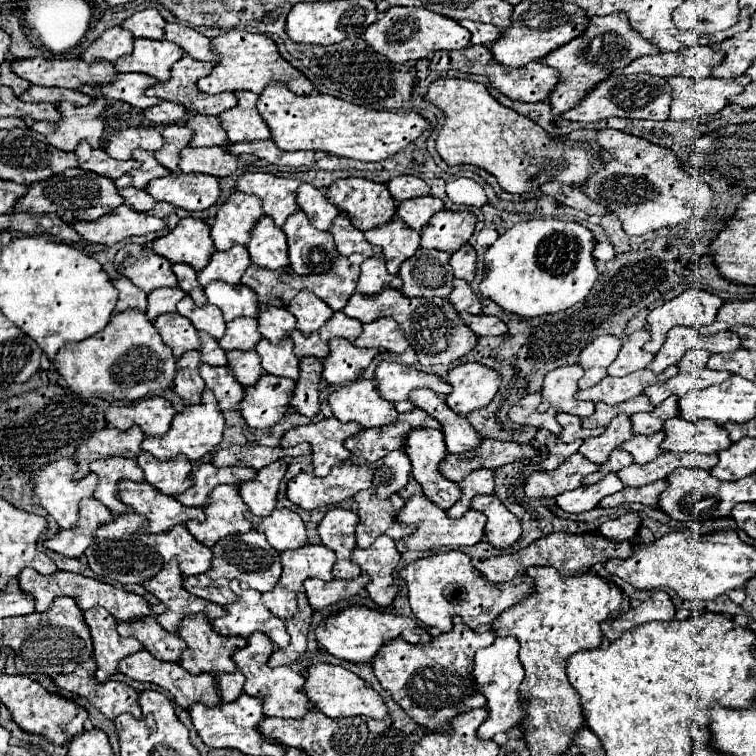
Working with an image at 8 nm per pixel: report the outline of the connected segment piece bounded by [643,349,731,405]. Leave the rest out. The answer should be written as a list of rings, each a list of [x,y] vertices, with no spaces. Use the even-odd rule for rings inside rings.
[[[705,349],[687,351],[677,365],[679,367],[677,377],[657,383],[657,385],[651,385],[643,393],[649,395],[653,405],[661,405],[661,401],[667,399],[669,395],[683,397],[693,389],[705,389],[705,387],[717,385],[717,383],[725,381],[727,377],[731,377],[729,371],[709,369],[707,359],[709,359],[709,351],[705,351]]]

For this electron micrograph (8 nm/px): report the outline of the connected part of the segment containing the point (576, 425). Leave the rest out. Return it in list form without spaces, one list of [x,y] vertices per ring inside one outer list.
[[[559,413],[557,415],[557,421],[561,423],[563,431],[559,435],[561,441],[565,443],[571,443],[575,439],[587,439],[587,437],[593,437],[593,435],[601,435],[605,431],[605,427],[597,427],[597,429],[583,429],[581,427],[581,419],[575,415],[567,415],[567,413]]]

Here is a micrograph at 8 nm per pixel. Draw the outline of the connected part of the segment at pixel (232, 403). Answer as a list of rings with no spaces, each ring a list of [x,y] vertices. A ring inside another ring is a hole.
[[[201,365],[199,371],[201,371],[205,385],[215,393],[215,397],[219,401],[219,409],[223,413],[239,409],[241,399],[245,397],[245,387],[241,383],[237,383],[237,379],[231,375],[231,369]]]

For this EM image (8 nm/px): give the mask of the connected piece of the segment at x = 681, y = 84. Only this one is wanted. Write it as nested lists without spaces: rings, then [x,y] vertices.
[[[747,75],[735,79],[689,79],[689,77],[667,77],[667,83],[673,91],[671,103],[671,121],[693,119],[701,115],[711,115],[721,111],[729,101],[743,91],[749,83]]]

